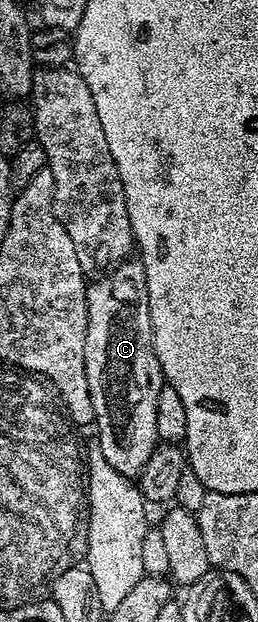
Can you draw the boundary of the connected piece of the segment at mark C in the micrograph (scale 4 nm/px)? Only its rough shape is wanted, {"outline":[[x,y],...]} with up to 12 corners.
{"outline":[[130,258],[86,290],[96,447],[137,478],[164,387],[146,275]]}

